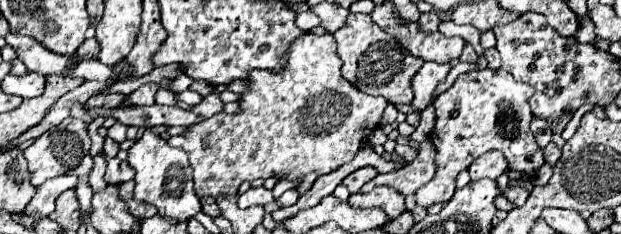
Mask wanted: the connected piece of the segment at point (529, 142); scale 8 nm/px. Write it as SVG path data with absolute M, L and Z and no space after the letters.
M479 69L479 71L469 71L457 77L457 81L435 99L435 113L437 113L437 123L435 129L431 133L431 141L437 147L437 173L435 177L423 185L415 197L417 197L417 205L429 207L433 203L447 203L453 193L455 193L455 177L465 171L481 153L487 151L501 151L505 155L505 159L509 161L509 167L513 171L525 173L525 175L533 175L537 173L545 163L544 155L541 149L537 147L531 131L529 131L529 123L533 119L531 107L529 107L529 99L533 97L533 87L529 87L529 83L521 83L517 79L513 79L513 75L509 75L509 71L503 69Z

